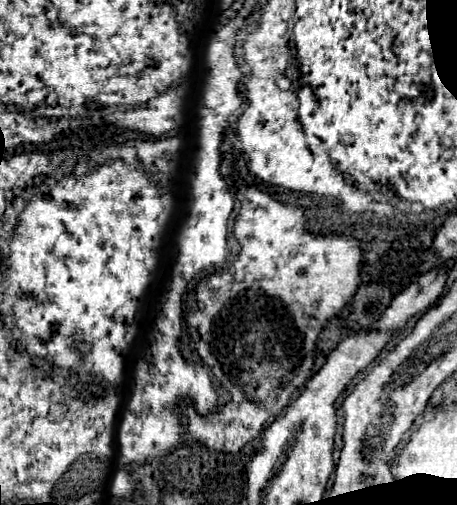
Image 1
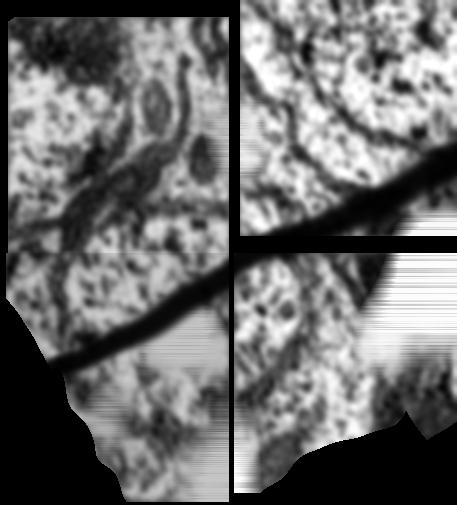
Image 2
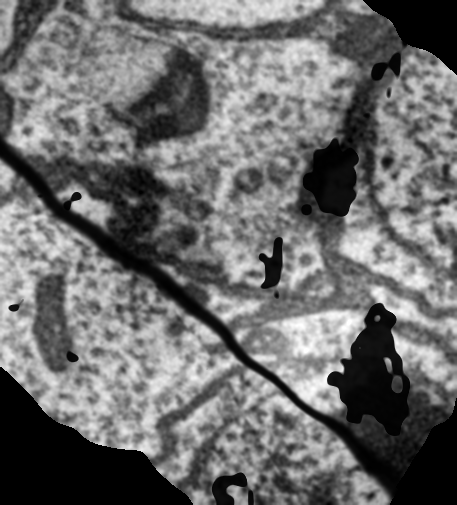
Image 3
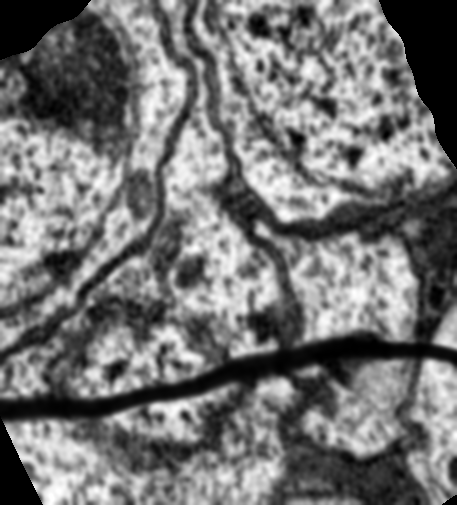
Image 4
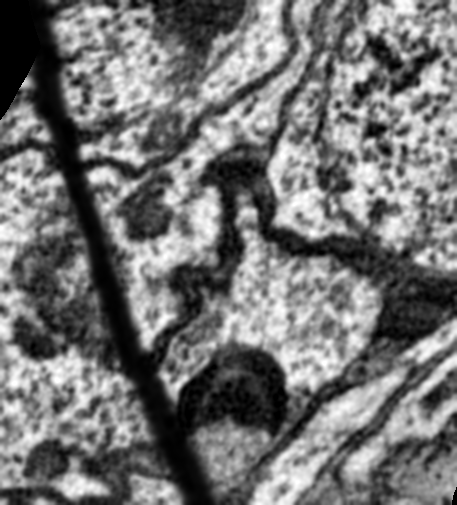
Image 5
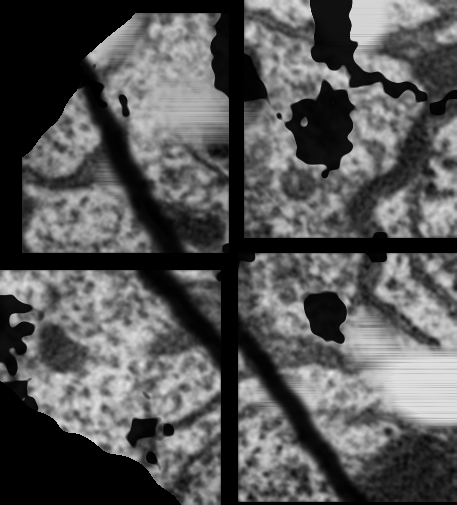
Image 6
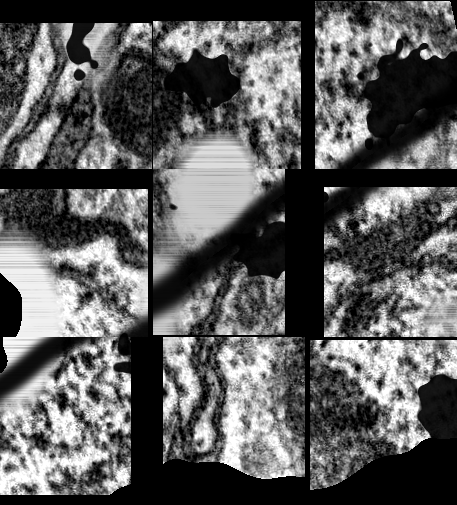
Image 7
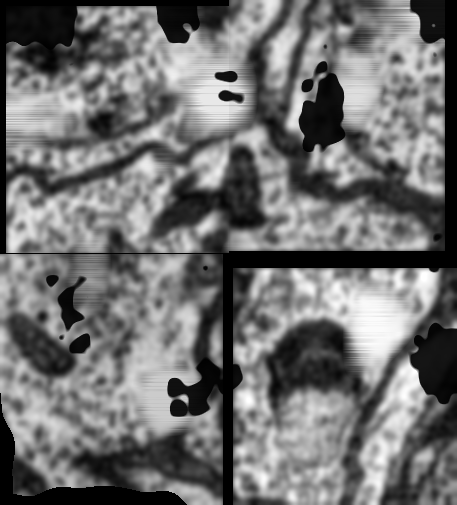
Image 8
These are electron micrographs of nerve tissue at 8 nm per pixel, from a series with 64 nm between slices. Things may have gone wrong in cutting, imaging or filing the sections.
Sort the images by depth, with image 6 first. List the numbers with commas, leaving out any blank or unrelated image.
6, 3, 8, 5, 4, 1, 7, 2

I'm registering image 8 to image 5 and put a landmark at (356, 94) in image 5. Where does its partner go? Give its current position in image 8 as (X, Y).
(356, 46)

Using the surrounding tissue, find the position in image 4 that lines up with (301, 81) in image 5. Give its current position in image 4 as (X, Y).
(218, 88)

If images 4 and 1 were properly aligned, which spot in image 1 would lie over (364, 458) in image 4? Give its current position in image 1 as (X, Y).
(220, 458)

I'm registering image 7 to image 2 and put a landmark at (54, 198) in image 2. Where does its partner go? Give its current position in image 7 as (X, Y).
(420, 290)

